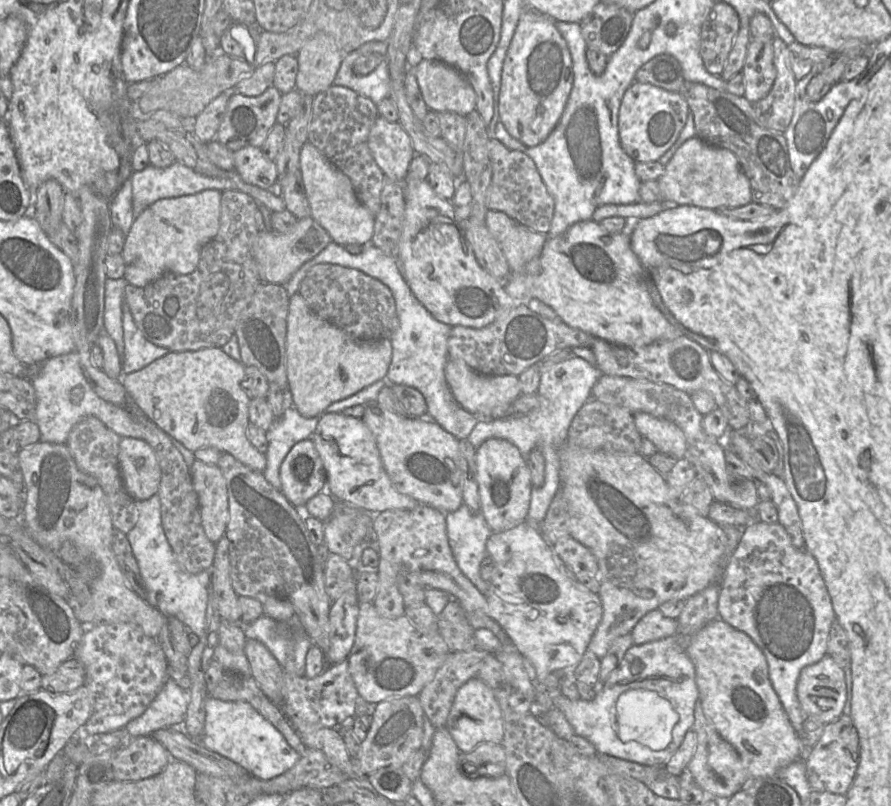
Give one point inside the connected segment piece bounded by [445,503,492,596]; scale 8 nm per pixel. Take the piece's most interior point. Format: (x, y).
(467, 531)

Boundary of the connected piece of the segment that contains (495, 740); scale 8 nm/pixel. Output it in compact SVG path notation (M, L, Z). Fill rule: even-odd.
M477 678L463 684L456 693L446 727L462 753L472 752L482 744L501 744L504 738L504 721L500 705L490 687Z

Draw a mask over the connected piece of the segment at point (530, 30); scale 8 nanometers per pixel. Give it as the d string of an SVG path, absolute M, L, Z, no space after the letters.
M526 8L520 15L501 74L499 121L525 146L542 143L557 125L573 86L572 58L555 20Z

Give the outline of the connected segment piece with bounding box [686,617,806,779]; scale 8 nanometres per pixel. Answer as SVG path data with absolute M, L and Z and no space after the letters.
M717 617L687 640L686 651L695 667L703 712L719 735L737 751L750 779L775 777L782 768L804 757L802 741L771 685L767 660L748 635Z

